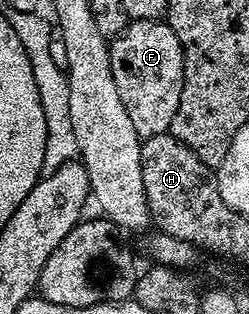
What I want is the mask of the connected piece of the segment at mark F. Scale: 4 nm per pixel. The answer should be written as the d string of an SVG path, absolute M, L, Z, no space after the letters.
M131 20L120 36L114 37L114 39L110 41L109 47L111 50L113 82L117 82L117 94L121 94L121 103L125 105L125 110L129 113L129 118L133 122L133 130L137 130L137 134L141 138L156 136L162 132L167 132L173 122L173 114L177 110L179 95L183 89L183 47L179 44L177 34L173 34L173 30L166 22L160 22L159 20Z

